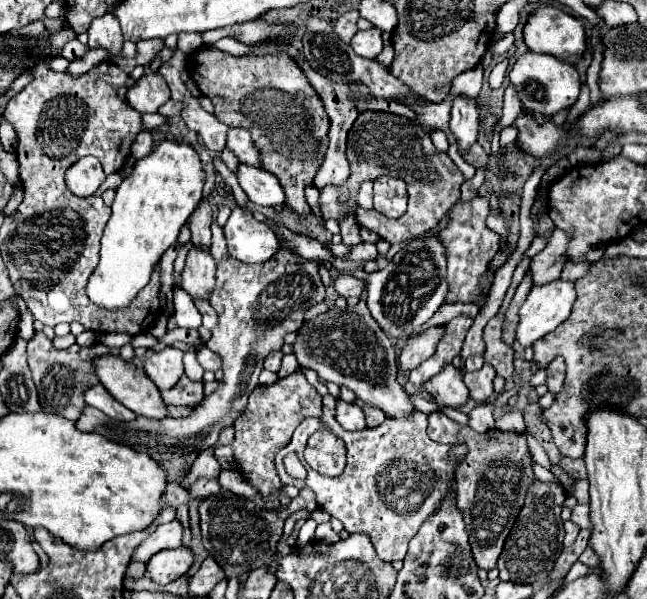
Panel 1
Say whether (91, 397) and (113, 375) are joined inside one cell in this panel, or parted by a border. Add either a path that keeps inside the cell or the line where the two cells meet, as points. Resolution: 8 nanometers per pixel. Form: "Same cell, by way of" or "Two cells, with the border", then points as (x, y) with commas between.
Two cells, with the border (100, 384), (103, 384), (105, 389), (119, 403), (126, 405), (127, 409), (130, 409), (138, 416)

